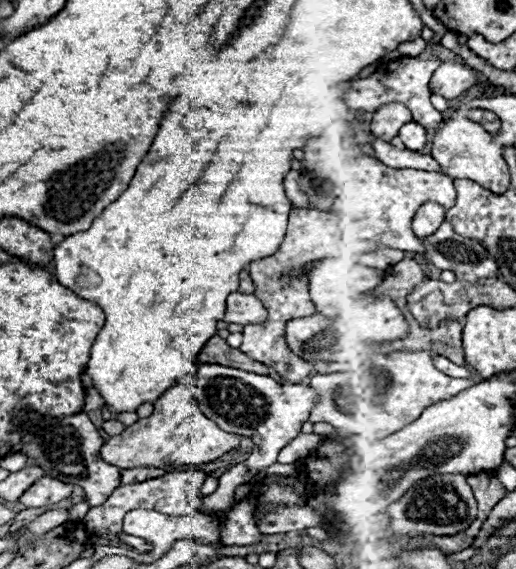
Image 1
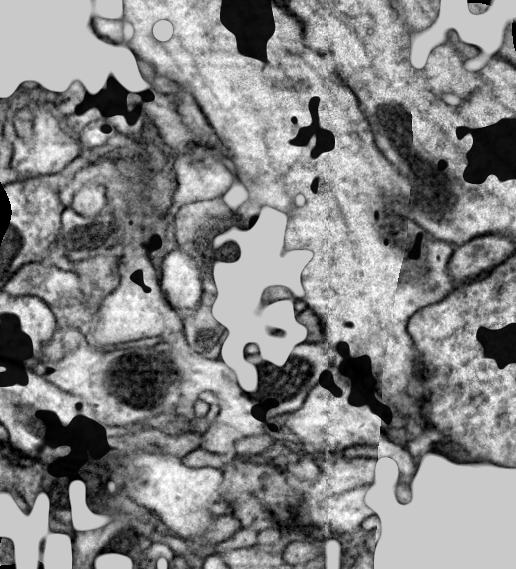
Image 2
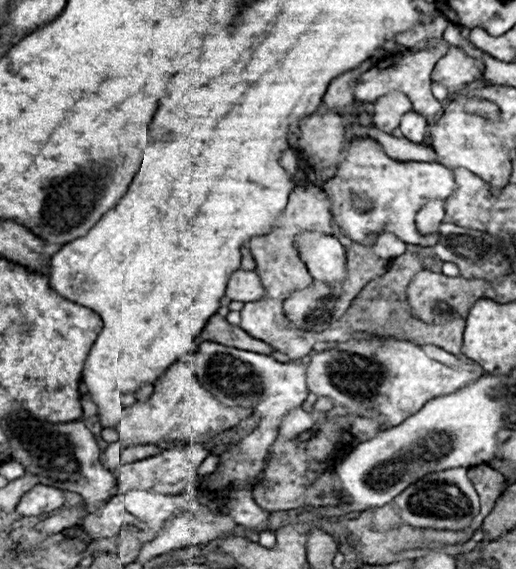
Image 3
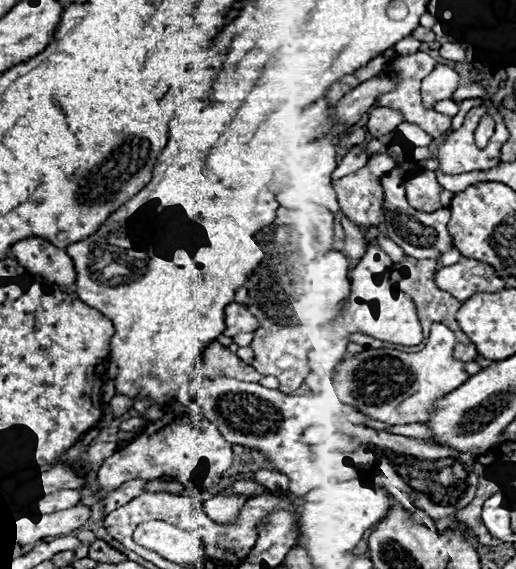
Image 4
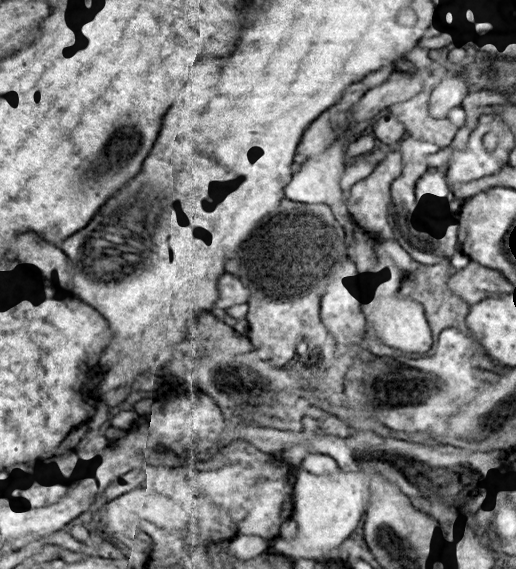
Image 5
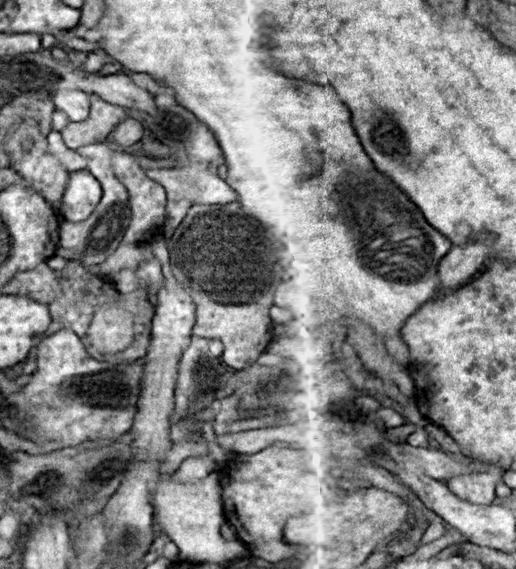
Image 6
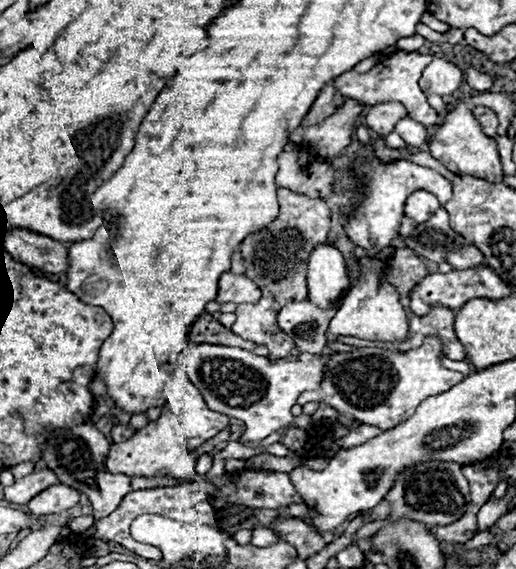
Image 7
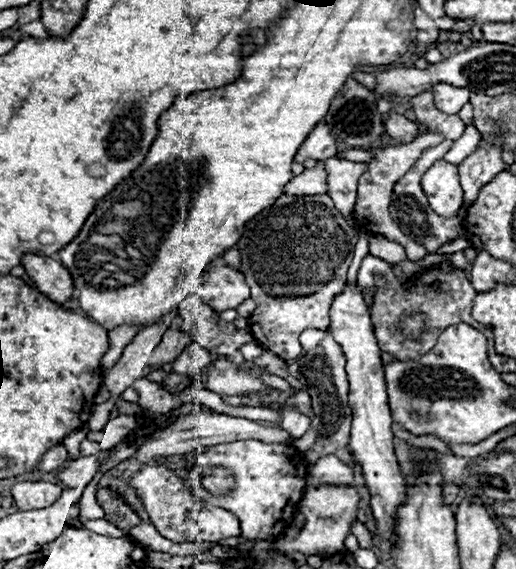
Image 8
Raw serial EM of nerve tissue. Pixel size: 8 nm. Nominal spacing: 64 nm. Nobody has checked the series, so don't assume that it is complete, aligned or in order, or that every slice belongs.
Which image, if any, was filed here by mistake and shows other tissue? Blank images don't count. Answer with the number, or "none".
none

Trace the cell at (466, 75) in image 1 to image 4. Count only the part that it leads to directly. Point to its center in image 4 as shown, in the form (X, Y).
(441, 85)

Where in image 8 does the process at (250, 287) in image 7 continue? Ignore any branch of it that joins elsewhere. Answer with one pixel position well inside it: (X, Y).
(225, 290)

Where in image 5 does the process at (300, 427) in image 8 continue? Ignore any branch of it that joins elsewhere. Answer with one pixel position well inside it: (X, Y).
(296, 406)

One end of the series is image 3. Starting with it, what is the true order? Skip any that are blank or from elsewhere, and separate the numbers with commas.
3, 1, 7, 2, 4, 5, 6, 8

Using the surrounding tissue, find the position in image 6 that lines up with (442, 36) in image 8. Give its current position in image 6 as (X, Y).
(80, 44)

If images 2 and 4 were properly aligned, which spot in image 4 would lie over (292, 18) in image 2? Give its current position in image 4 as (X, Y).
(218, 31)

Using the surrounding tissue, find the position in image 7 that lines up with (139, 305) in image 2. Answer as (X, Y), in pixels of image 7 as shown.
(372, 306)

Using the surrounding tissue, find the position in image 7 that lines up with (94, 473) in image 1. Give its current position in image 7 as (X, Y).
(99, 481)

